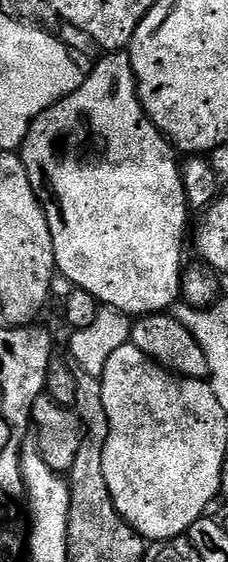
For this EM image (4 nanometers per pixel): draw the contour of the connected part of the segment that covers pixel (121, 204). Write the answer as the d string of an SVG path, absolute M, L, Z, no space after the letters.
M121 50L119 52L104 52L101 55L101 60L97 62L92 68L92 73L85 75L80 81L80 86L75 88L68 96L63 96L60 101L54 106L50 106L43 114L33 122L30 130L24 139L24 145L18 149L18 153L25 163L26 171L29 174L30 185L32 185L34 194L40 199L41 205L46 210L46 218L50 222L50 238L54 238L54 258L56 259L56 270L61 277L65 276L69 280L69 285L86 290L86 294L94 294L94 298L99 300L101 305L105 308L116 308L120 312L131 318L139 318L141 316L151 316L153 314L164 314L171 309L172 305L181 299L181 277L185 271L186 262L184 262L184 235L188 232L188 212L190 213L190 205L187 198L187 192L184 189L184 178L182 175L181 161L176 161L178 157L177 149L173 148L170 141L164 137L164 133L160 131L160 127L146 114L146 110L140 101L140 91L136 89L136 75L134 74L134 66L132 65L131 55L127 51Z

